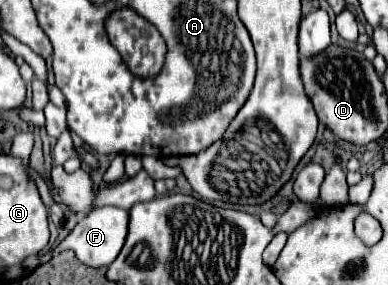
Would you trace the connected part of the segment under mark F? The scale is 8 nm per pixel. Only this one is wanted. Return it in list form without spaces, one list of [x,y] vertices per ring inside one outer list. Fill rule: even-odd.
[[[97,207],[75,225],[75,229],[54,249],[52,258],[66,249],[73,249],[77,253],[77,259],[81,263],[89,265],[89,267],[109,265],[119,255],[119,251],[121,251],[121,247],[125,243],[127,223],[129,223],[129,211],[127,209],[121,209],[121,207]]]

